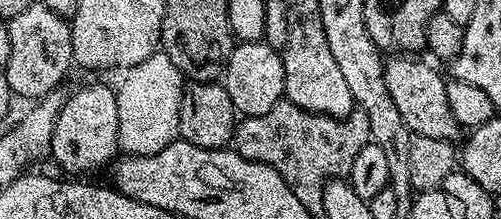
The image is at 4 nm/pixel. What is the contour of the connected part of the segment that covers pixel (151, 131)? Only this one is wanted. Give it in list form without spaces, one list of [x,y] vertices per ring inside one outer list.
[[[161,51],[122,74],[123,82],[115,89],[119,147],[124,154],[148,157],[179,137],[179,112],[185,78]]]

